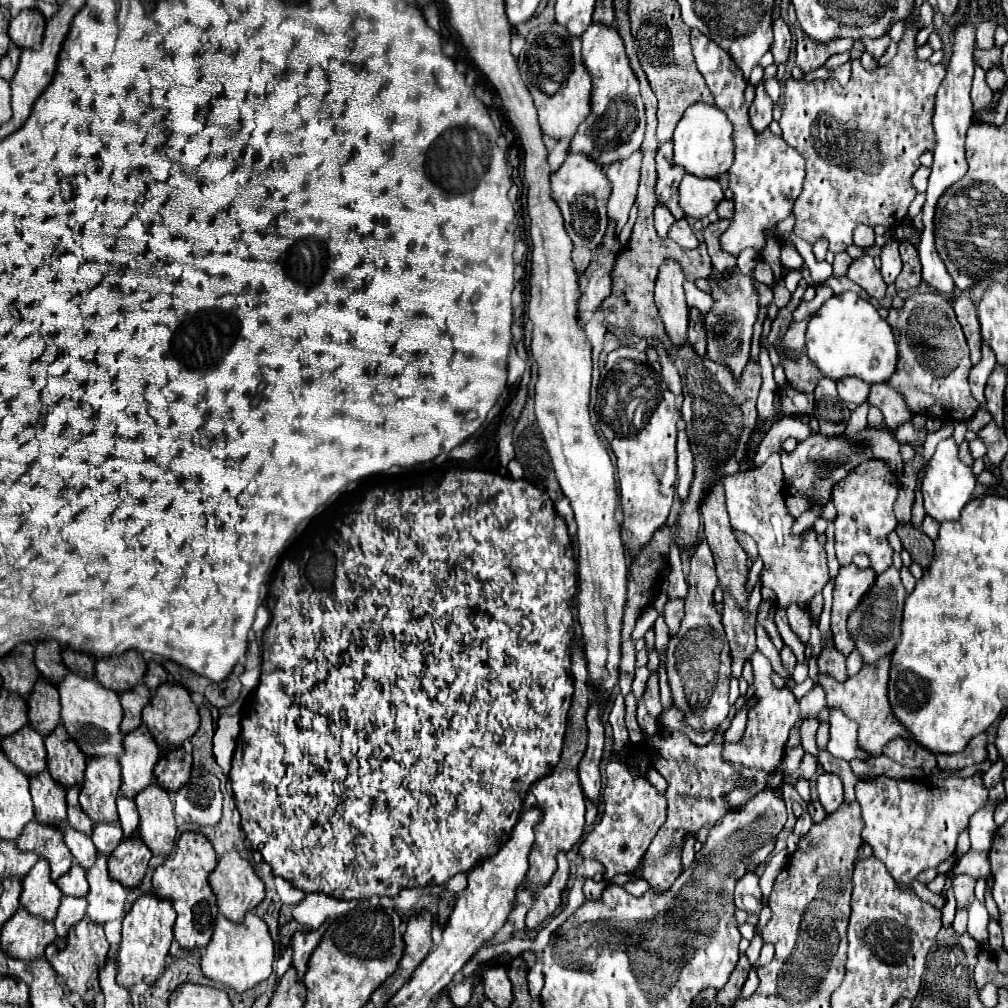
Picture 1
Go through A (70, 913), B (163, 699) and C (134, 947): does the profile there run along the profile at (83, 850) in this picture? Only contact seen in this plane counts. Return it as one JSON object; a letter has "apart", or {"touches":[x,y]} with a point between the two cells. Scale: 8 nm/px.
{"A":"apart","B":"apart","C":"apart"}

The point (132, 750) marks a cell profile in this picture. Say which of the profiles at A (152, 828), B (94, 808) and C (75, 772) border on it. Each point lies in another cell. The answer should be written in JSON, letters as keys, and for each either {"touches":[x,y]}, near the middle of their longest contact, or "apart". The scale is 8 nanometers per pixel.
{"A":{"touches":[143,789]},"B":{"touches":[120,777]},"C":"apart"}

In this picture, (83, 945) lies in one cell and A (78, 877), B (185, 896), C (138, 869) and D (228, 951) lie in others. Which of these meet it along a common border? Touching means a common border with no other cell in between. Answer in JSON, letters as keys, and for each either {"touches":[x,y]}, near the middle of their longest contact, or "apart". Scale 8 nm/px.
{"A":"apart","B":"apart","C":"apart","D":"apart"}

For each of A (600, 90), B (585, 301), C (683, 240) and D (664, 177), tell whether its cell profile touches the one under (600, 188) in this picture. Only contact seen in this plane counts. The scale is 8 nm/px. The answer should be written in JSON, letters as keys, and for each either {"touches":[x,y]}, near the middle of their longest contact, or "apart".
{"A":{"touches":[589,158]},"B":{"touches":[603,237]},"C":"apart","D":"apart"}

